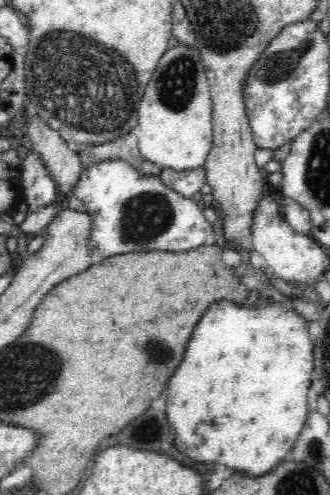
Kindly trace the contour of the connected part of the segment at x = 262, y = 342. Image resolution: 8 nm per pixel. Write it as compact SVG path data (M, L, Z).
M288 297L290 304L284 302L275 302L270 304L257 302L253 308L240 308L236 303L228 300L220 300L210 304L210 308L204 312L204 316L198 320L194 326L194 332L190 336L190 344L186 346L182 364L176 368L174 376L168 382L170 396L168 396L168 420L174 428L176 436L176 446L192 460L198 462L224 462L228 468L244 470L248 475L262 476L269 470L272 470L278 463L284 460L284 456L291 452L298 435L301 433L306 417L308 416L308 390L313 382L314 373L314 347L310 337L310 324L300 312L297 306L297 300L294 297Z

